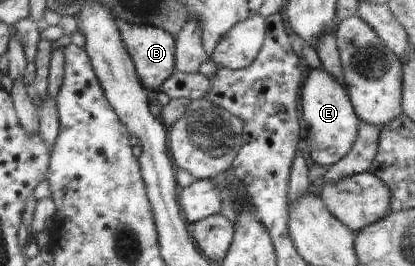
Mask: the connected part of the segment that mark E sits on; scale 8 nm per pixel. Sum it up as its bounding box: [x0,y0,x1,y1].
[302,69,360,167]

